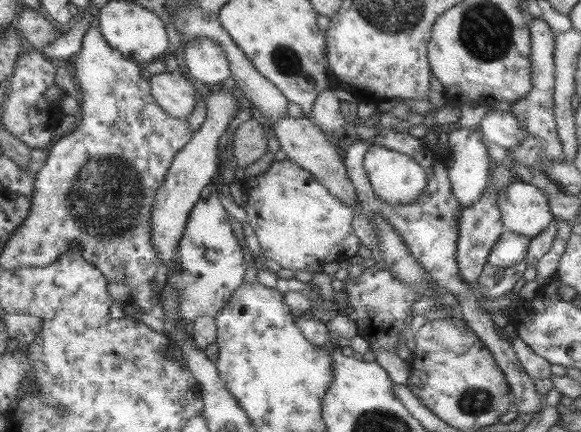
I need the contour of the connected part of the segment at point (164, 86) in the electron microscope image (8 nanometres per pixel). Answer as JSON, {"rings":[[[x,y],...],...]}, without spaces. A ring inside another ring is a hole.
{"rings":[[[180,71],[160,72],[152,77],[152,92],[159,103],[175,117],[187,120],[195,111],[199,98],[190,79]]]}

